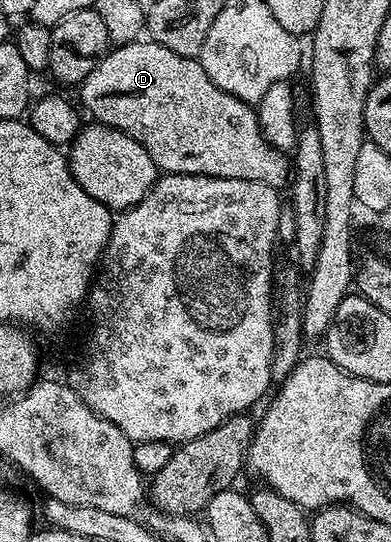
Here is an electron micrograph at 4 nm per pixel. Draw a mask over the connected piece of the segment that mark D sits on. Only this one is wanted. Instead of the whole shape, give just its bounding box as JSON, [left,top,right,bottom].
[77,41,292,189]

